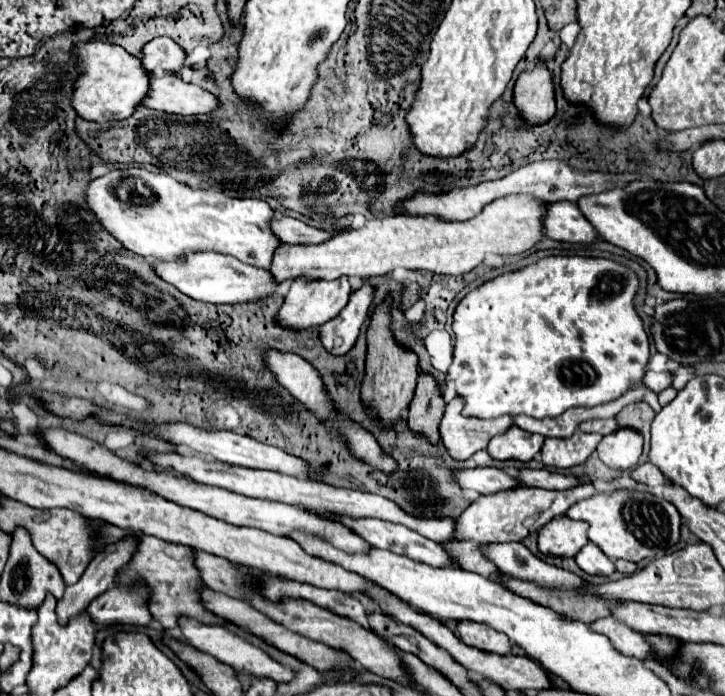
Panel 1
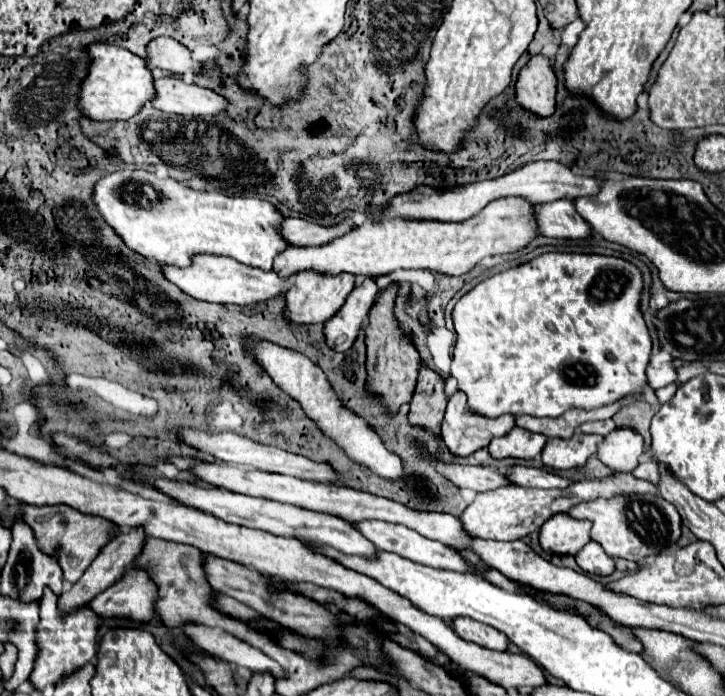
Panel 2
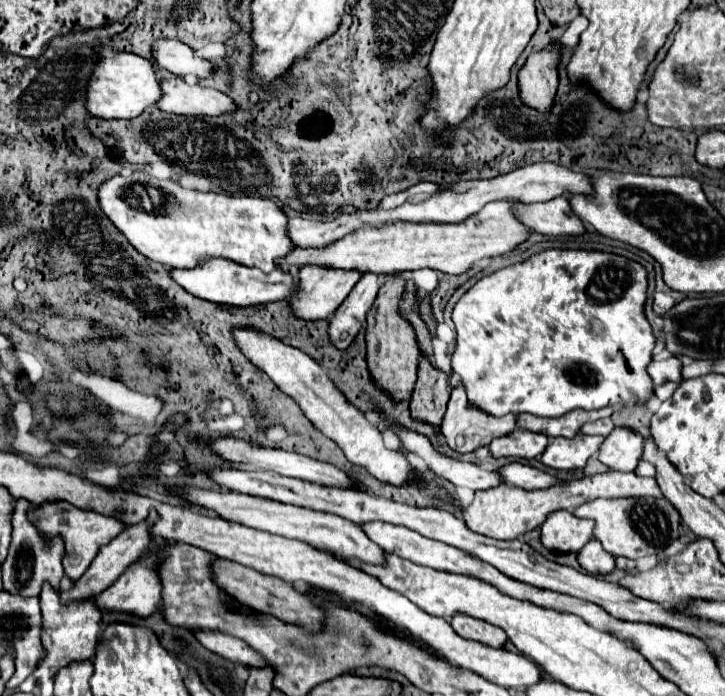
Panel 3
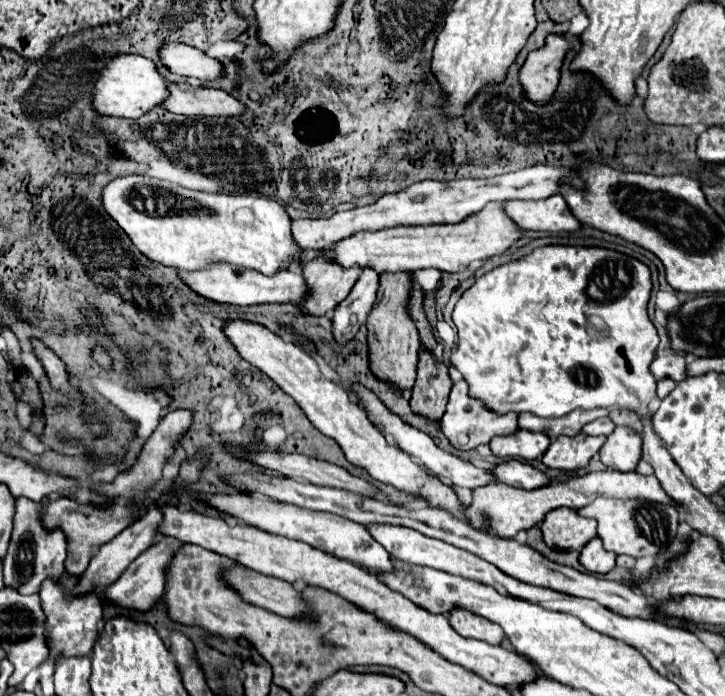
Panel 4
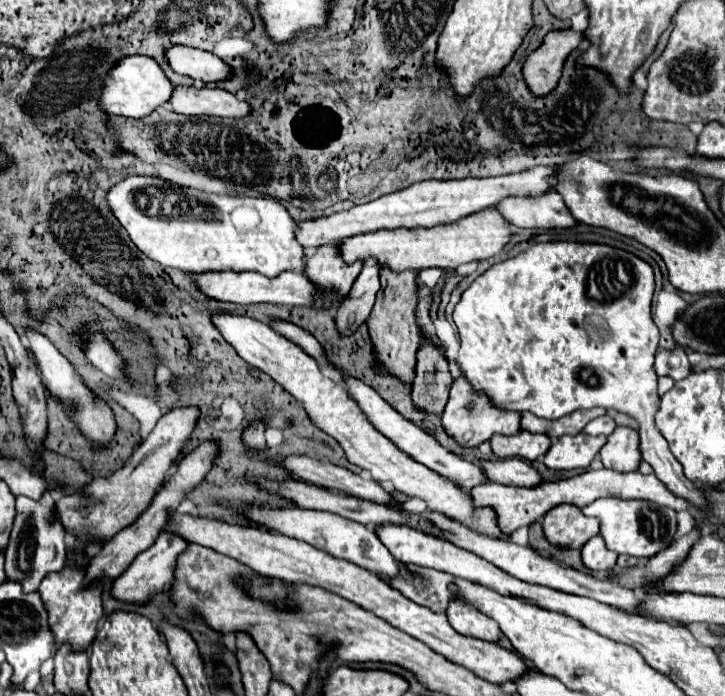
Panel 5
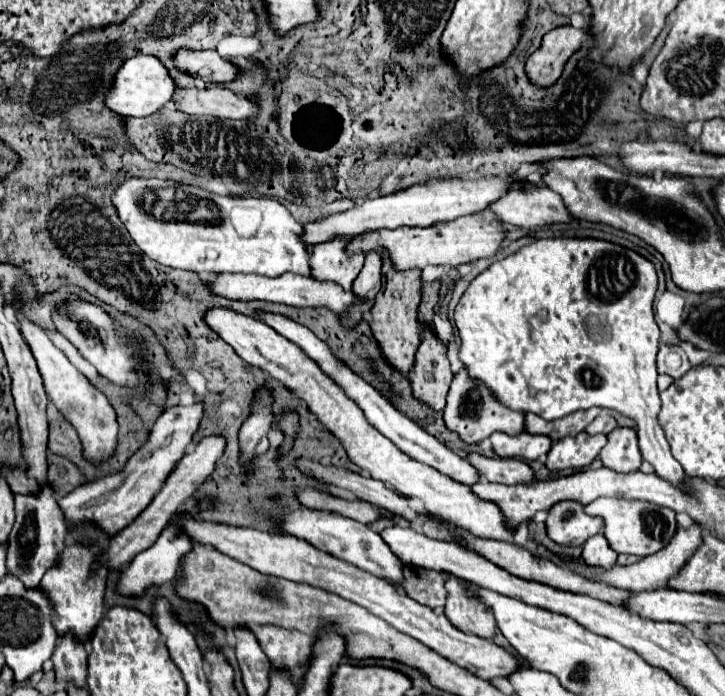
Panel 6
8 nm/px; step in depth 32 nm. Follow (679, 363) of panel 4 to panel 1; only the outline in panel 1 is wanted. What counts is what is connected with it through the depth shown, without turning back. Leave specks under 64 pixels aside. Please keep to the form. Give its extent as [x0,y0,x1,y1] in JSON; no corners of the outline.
[644,370,672,394]

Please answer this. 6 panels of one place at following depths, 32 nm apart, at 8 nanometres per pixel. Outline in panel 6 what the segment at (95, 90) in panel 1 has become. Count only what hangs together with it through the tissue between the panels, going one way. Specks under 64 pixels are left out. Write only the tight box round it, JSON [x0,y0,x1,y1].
[104,54,178,118]

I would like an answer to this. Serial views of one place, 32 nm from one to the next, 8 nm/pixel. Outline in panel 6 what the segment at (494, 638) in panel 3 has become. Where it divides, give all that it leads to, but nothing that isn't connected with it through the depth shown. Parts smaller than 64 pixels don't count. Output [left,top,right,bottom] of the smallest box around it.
[446,576,498,640]

